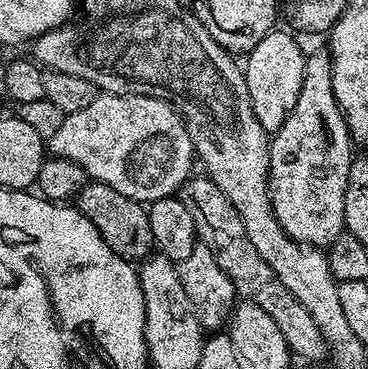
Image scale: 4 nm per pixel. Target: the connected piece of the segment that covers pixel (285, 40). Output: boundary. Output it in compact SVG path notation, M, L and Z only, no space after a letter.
M292 31L289 32L269 32L267 38L263 38L263 42L251 49L243 60L247 94L251 94L251 110L255 110L259 126L263 126L263 130L270 134L277 132L279 126L287 122L287 114L295 110L299 90L303 90L303 70L307 52L297 45L298 37Z

